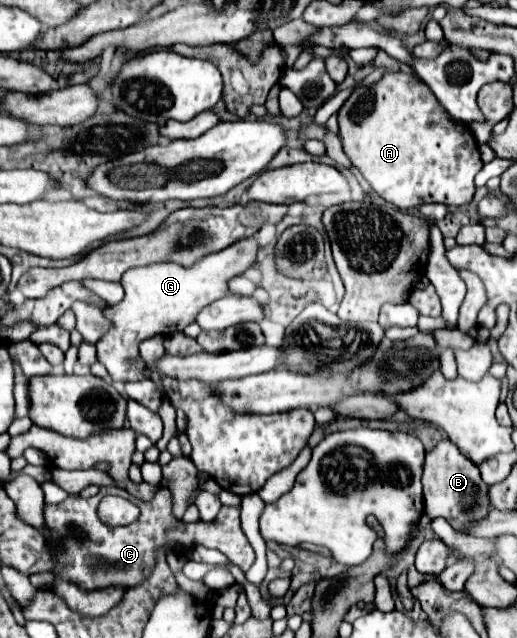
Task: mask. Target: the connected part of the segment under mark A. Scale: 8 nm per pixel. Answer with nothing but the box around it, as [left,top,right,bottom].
[340,73,484,211]

